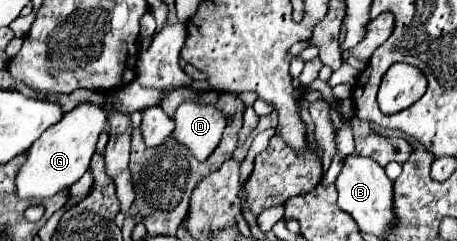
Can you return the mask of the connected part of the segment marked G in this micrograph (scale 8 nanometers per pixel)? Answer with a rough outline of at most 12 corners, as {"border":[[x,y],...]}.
{"border":[[86,101],[28,151],[18,197],[46,199],[88,171],[106,113]]}

